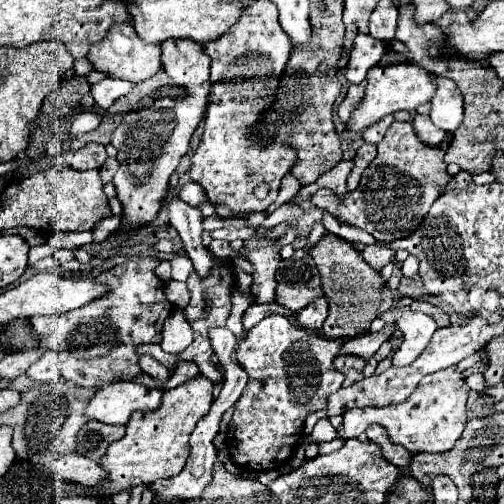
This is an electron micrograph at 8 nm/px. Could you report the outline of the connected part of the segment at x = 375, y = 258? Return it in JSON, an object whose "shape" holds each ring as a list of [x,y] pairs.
{"shape":[[[367,244],[367,246],[365,246],[365,250],[363,250],[361,254],[363,254],[363,258],[369,262],[369,266],[371,266],[371,268],[381,270],[387,262],[391,262],[391,258],[393,258],[395,250],[385,248],[385,246],[381,246],[381,244]]]}

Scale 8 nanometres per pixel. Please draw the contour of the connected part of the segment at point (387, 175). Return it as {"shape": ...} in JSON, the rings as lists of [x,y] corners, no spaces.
{"shape":[[[393,122],[377,148],[379,154],[365,168],[359,188],[347,192],[345,200],[337,198],[331,190],[317,190],[309,202],[313,208],[327,210],[339,222],[369,232],[377,242],[393,242],[411,236],[419,228],[431,204],[445,194],[451,176],[443,162],[445,152],[439,146],[423,144],[411,122]]]}

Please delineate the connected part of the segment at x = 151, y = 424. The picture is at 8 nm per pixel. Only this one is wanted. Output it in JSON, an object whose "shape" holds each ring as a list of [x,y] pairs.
{"shape":[[[199,376],[183,386],[165,390],[159,408],[153,412],[133,412],[127,422],[127,434],[119,442],[113,442],[113,446],[101,458],[109,478],[97,486],[97,492],[113,496],[125,488],[151,484],[159,478],[171,478],[179,474],[189,456],[189,436],[195,430],[197,420],[209,412],[209,404],[213,404],[213,382],[205,376]]]}

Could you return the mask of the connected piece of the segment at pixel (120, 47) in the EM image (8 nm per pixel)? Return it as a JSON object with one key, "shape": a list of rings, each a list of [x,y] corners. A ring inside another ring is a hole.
{"shape":[[[125,22],[125,24],[113,24],[113,28],[109,28],[105,40],[101,40],[101,44],[95,44],[93,48],[89,48],[87,60],[91,62],[91,66],[95,70],[105,72],[107,76],[117,76],[117,78],[129,80],[129,82],[143,82],[143,80],[155,76],[155,72],[161,68],[161,48],[159,48],[159,44],[143,42],[137,36],[137,32],[133,30],[133,26],[129,22]]]}

